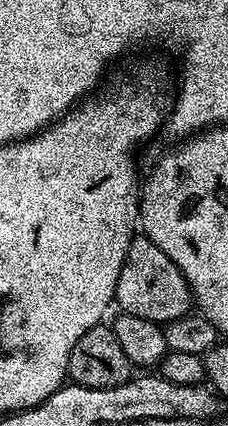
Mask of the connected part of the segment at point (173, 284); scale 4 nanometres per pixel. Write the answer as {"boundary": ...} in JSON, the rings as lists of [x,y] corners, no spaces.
{"boundary":[[[137,236],[133,238],[126,252],[126,260],[122,264],[122,272],[118,272],[115,305],[130,316],[142,316],[142,320],[150,320],[167,324],[186,315],[193,309],[192,289],[188,286],[186,276],[158,244],[149,238]]]}

